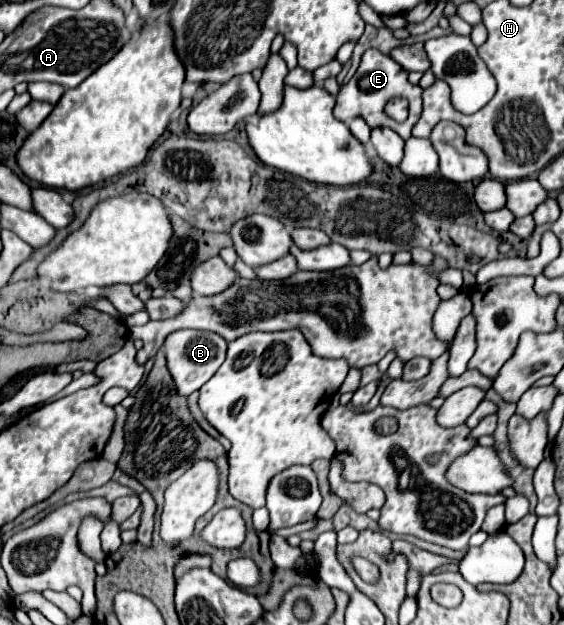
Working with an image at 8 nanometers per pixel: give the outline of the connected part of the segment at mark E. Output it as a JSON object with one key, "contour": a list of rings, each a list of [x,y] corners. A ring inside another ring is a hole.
{"contour":[[[369,49],[361,57],[361,63],[359,63],[359,69],[355,71],[355,75],[341,87],[333,111],[335,111],[335,117],[339,121],[343,121],[343,123],[347,123],[349,119],[361,117],[361,119],[365,119],[365,123],[371,129],[375,129],[375,127],[391,127],[403,139],[409,139],[413,125],[421,117],[421,87],[409,83],[407,71],[399,63],[395,63],[389,55],[385,55],[385,53],[377,51],[377,49]],[[391,97],[409,99],[409,119],[405,123],[397,123],[397,121],[393,121],[391,117],[387,117],[383,113],[383,107]]]}

